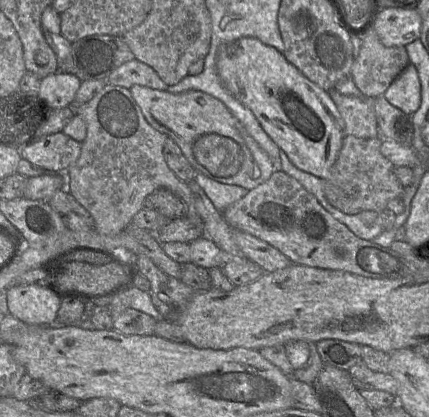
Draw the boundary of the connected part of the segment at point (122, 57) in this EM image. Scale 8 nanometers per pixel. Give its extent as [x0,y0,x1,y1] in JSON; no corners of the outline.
[60,35,134,80]

